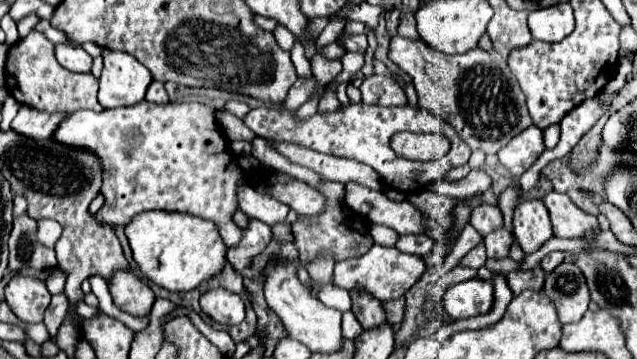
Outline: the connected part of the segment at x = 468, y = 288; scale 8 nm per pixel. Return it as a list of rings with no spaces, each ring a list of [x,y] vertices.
[[[467,280],[447,288],[443,308],[453,320],[487,314],[493,306],[493,284],[489,280]]]

